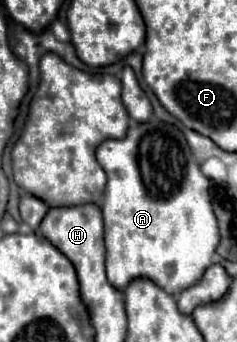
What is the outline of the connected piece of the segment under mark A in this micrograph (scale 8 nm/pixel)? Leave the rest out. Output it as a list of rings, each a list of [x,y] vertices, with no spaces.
[[[151,118],[147,122],[131,122],[125,138],[105,140],[97,148],[97,162],[107,174],[103,194],[105,220],[105,248],[107,248],[107,279],[115,288],[123,290],[133,278],[151,278],[165,292],[179,294],[193,286],[207,266],[213,264],[213,254],[219,244],[217,218],[213,214],[209,186],[183,132],[167,122]]]

